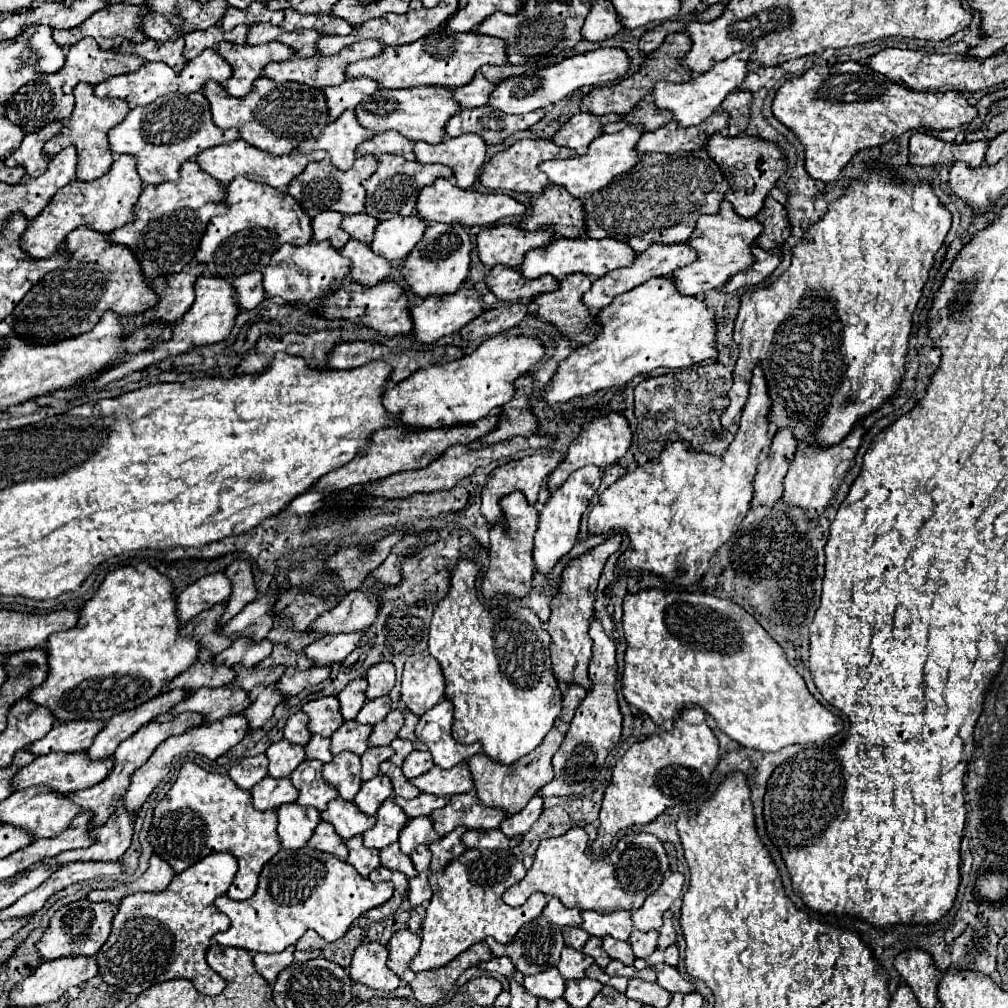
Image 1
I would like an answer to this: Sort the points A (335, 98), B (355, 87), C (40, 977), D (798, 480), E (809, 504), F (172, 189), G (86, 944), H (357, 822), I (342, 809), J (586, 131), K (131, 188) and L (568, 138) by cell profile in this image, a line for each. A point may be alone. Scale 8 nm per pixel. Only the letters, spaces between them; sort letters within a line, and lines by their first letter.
A B
C
D E
F
G
H I
J L
K

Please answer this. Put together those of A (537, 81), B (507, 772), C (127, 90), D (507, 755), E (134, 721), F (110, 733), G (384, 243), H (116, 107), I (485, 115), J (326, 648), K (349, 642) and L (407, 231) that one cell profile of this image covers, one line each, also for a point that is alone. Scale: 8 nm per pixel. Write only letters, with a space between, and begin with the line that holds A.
A
B
C
D
E F
G L
H
I
J K

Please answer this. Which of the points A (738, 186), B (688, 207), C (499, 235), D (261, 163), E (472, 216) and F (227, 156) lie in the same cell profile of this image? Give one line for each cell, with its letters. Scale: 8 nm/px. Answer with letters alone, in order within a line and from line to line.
A
B
C
D F
E

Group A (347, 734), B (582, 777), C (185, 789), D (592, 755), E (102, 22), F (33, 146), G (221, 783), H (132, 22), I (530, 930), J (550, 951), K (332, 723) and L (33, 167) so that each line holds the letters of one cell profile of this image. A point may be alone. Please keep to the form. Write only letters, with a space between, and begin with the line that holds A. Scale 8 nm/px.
A
B D
C G
E H
F L
I J
K

